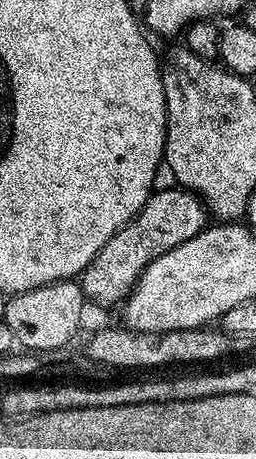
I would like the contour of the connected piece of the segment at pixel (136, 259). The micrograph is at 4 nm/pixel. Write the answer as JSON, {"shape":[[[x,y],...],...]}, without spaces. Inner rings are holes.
{"shape":[[[182,188],[155,190],[139,213],[122,226],[87,265],[81,278],[84,299],[99,306],[118,307],[135,289],[139,277],[153,260],[157,260],[157,256],[165,256],[165,252],[177,248],[177,244],[193,240],[193,236],[207,229],[208,225],[209,211],[199,195]]]}

